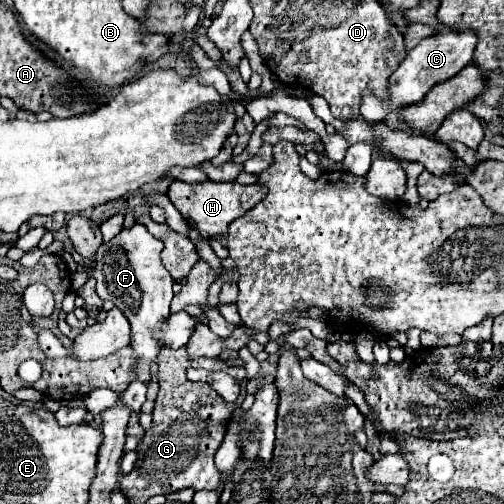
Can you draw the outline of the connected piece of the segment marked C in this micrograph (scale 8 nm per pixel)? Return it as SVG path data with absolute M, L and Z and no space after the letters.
M443 28L435 36L421 40L413 50L407 52L407 58L401 62L401 66L397 68L397 72L391 74L387 98L381 100L373 92L369 92L369 90L363 92L363 96L361 96L361 108L359 108L361 118L367 124L377 124L377 122L383 122L389 112L393 112L397 108L411 106L415 102L421 102L425 98L425 94L435 84L453 78L459 70L463 70L473 60L475 44L477 44L477 36L473 32L453 32L449 28Z

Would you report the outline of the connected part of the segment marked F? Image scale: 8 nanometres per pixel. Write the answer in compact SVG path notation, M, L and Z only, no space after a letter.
M133 224L131 228L123 228L113 240L105 242L99 250L97 250L97 260L93 266L93 278L97 280L97 294L103 300L111 300L129 320L131 324L131 346L137 352L137 358L143 358L147 362L153 362L155 356L159 354L159 344L155 342L151 330L163 322L163 318L167 318L171 314L169 304L173 300L173 278L171 274L165 270L163 262L161 262L161 250L163 250L163 242L153 238L145 226L141 224Z

